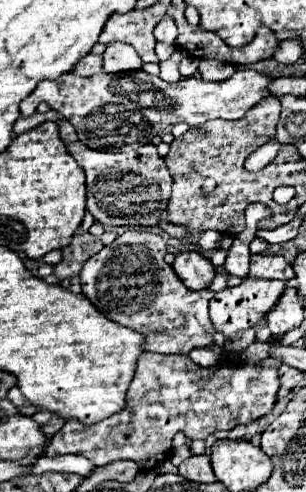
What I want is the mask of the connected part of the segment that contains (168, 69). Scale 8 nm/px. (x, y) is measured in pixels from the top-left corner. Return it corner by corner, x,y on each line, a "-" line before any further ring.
178,48
175,53
166,61
160,62
160,74
161,79
168,83
176,83
181,79
179,73
179,63
184,57
185,52

